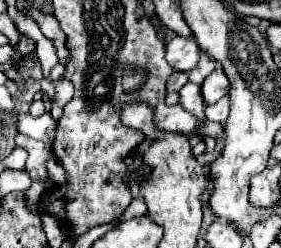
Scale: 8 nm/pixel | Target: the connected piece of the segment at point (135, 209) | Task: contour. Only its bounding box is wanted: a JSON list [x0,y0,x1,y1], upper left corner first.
[120,195,148,221]

